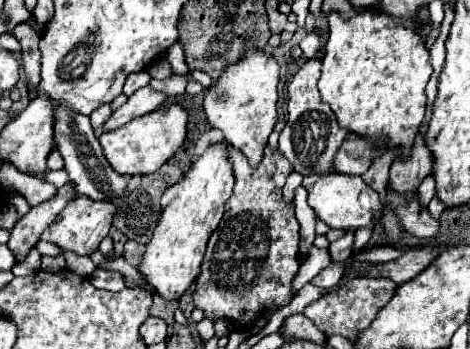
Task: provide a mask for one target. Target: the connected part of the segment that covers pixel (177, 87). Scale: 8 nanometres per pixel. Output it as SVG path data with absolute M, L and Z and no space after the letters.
M172 76L166 80L158 80L158 90L162 90L167 96L176 96L184 94L186 91L188 79L185 76Z

